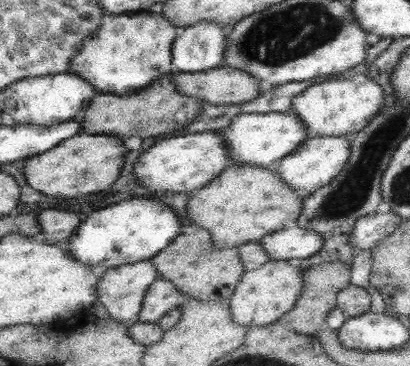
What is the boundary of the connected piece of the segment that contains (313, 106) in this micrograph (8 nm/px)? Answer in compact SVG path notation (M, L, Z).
M349 77L339 78L313 84L303 89L291 99L291 110L305 124L307 138L312 136L349 136L363 129L367 122L376 115L377 107L383 100L383 89L366 78L363 83L354 83Z

